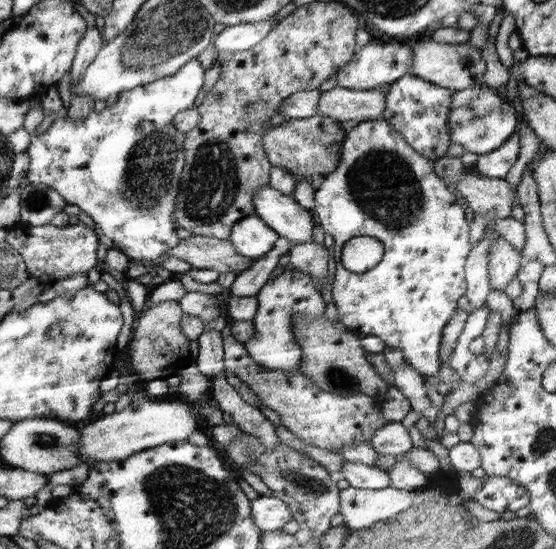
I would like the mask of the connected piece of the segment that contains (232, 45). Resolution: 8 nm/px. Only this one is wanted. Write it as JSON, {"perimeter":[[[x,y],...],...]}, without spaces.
{"perimeter":[[[275,16],[262,22],[226,26],[214,36],[213,44],[220,51],[240,52],[258,44],[276,26]]]}

